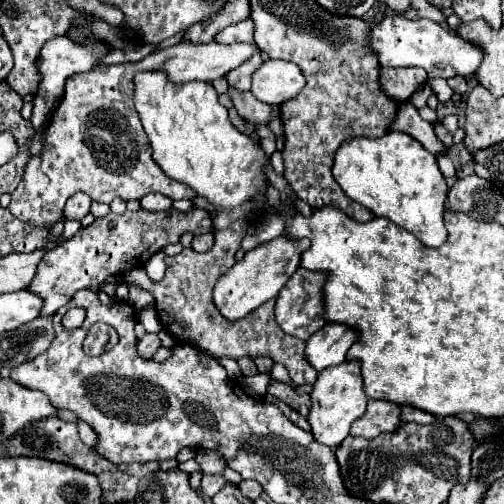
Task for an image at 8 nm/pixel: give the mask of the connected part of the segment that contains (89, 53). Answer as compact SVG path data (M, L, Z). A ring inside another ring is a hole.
M54 37L50 39L42 49L40 49L40 57L38 57L38 73L40 73L40 83L38 89L34 93L34 101L32 101L32 125L36 129L36 133L40 133L44 129L50 114L54 111L56 103L62 97L62 89L64 83L70 75L74 73L82 73L82 71L90 71L100 57L104 57L108 53L106 45L100 41L88 41L88 45L76 45L74 41L68 41L68 37Z

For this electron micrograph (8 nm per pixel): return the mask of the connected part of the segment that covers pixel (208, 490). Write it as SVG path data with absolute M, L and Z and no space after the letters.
M204 475L204 477L202 477L202 483L200 483L200 489L202 489L202 493L206 493L208 497L214 497L224 485L226 485L226 479L224 479L224 477Z

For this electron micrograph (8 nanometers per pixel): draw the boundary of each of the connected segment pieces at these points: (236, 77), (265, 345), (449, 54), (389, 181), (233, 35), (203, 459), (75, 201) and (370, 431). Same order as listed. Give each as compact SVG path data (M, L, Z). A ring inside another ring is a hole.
M252 57L252 61L248 61L248 65L240 65L232 73L228 73L226 75L228 85L234 87L234 89L238 89L238 91L248 91L250 89L250 79L252 79L250 73L254 73L254 69L260 67L262 61L264 61L262 57Z
M238 219L232 225L228 225L222 231L216 231L214 235L214 247L206 253L194 253L192 249L182 249L178 255L174 257L166 257L166 275L160 283L152 283L148 279L148 275L144 273L144 269L132 269L124 275L126 283L136 283L142 289L148 289L154 295L156 301L156 311L162 323L162 329L166 333L172 333L176 339L182 341L190 341L194 343L200 351L204 351L206 355L214 355L214 357L230 357L230 359L240 359L240 357L260 357L260 355L268 355L272 361L282 363L294 385L304 385L310 383L314 385L316 381L316 371L304 361L304 341L292 335L286 335L276 319L274 319L274 299L266 301L264 305L260 305L256 311L252 311L248 317L232 323L232 321L224 321L224 317L220 317L220 313L216 313L214 305L212 305L212 289L214 283L218 281L218 277L222 273L226 273L234 263L234 255L240 249L240 241L246 235L246 227L248 221Z
M388 15L380 25L370 29L368 43L372 45L372 53L378 57L382 67L422 67L426 69L428 77L440 79L450 79L454 75L468 77L482 61L482 53L476 49L476 45L450 35L430 19L406 19L404 15Z
M390 131L378 139L350 137L348 141L342 141L340 149L336 149L332 175L350 199L368 207L376 217L388 217L424 245L438 247L446 241L442 215L448 187L438 169L436 157L414 137L398 131Z
M250 19L238 21L226 29L222 29L216 35L216 41L220 43L236 43L236 41L252 41L254 43L254 25Z
M198 451L196 453L196 461L200 463L204 473L218 473L218 475L222 475L222 471L226 467L224 457L220 457L220 453L212 453L212 451Z
M76 193L76 195L72 195L70 199L68 199L68 203L66 203L66 209L64 209L64 215L66 215L66 219L82 219L82 217L86 217L88 215L88 211L90 211L90 197L88 195L84 195L84 193Z
M368 399L366 413L354 421L350 435L354 437L364 437L364 439L374 439L380 433L386 431L396 431L400 425L400 405L392 405L390 401L372 401Z

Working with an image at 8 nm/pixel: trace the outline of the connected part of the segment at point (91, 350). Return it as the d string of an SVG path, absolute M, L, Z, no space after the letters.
M96 323L88 329L88 335L84 339L84 353L86 355L106 353L108 349L112 349L112 345L116 345L116 341L118 341L118 335L110 325Z

